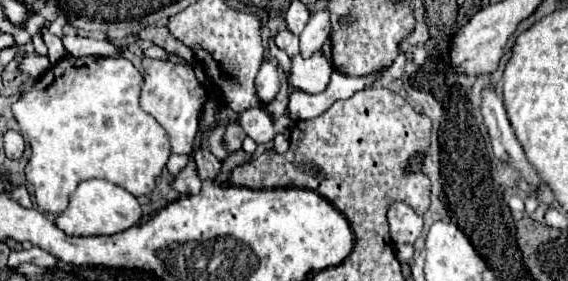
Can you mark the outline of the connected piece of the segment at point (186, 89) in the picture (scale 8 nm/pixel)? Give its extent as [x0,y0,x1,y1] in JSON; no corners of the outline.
[141,54,207,154]

